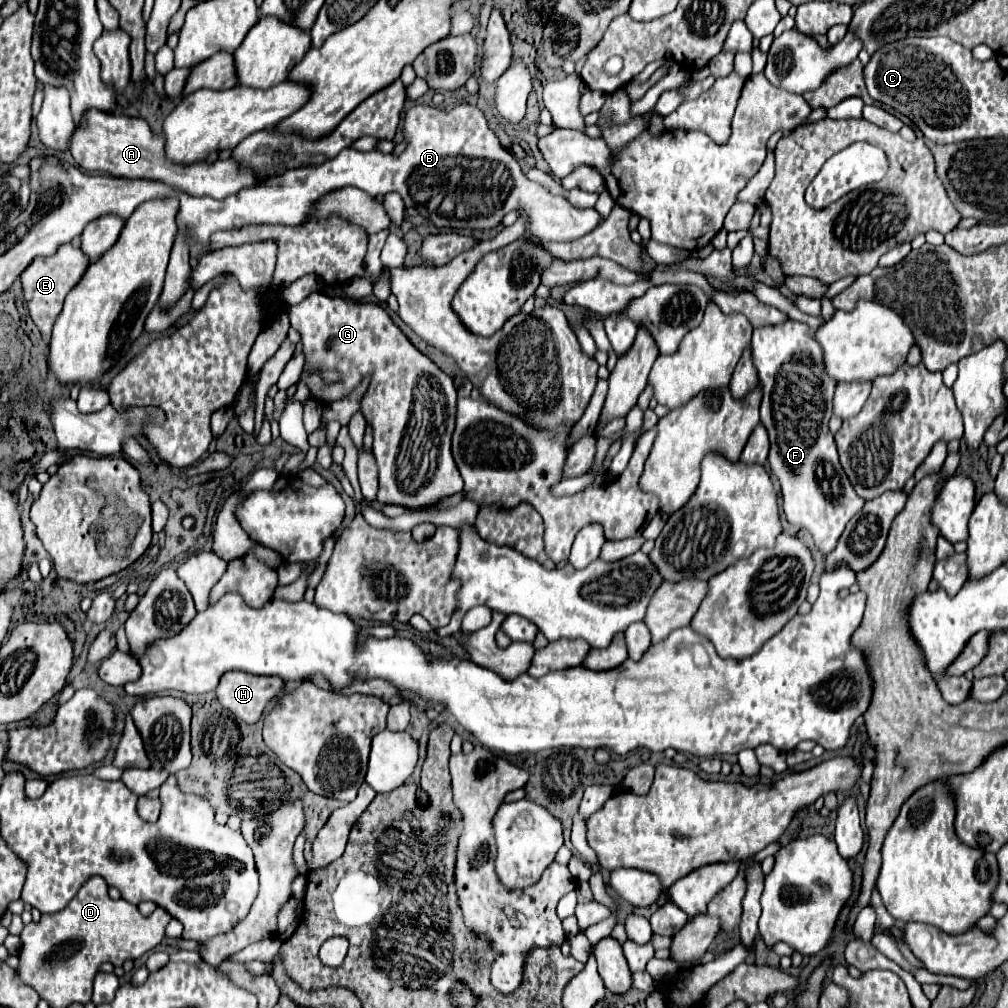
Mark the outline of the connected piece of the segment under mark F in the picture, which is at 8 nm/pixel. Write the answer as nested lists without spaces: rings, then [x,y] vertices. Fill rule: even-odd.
[[[789,320],[779,326],[755,328],[751,354],[763,390],[761,424],[767,426],[771,440],[769,466],[781,484],[785,518],[789,524],[809,530],[817,550],[827,556],[837,546],[847,522],[865,504],[839,464],[835,440],[827,426],[837,382],[827,378],[819,344],[803,322]]]

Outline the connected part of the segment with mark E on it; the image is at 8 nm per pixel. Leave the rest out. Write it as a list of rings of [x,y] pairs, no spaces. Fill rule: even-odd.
[[[61,244],[53,256],[47,256],[47,258],[39,256],[21,272],[19,280],[23,284],[23,294],[29,306],[29,314],[31,318],[41,318],[43,334],[51,334],[51,326],[57,314],[61,312],[67,292],[81,280],[87,266],[89,266],[89,260],[83,256],[79,248],[73,248],[71,244]]]

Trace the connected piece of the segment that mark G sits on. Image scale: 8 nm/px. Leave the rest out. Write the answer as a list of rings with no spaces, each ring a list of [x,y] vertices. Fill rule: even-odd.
[[[313,292],[303,302],[291,306],[289,316],[291,326],[301,334],[303,342],[305,366],[301,378],[307,382],[311,394],[319,402],[337,402],[347,398],[363,382],[363,378],[369,376],[369,386],[361,398],[361,414],[373,430],[373,456],[379,468],[377,502],[421,508],[463,490],[463,478],[451,452],[457,412],[455,382],[433,360],[429,360],[409,342],[409,338],[391,320],[385,306],[381,306],[379,302],[331,298],[321,292]],[[325,370],[339,372],[339,382],[327,384],[323,378]]]

